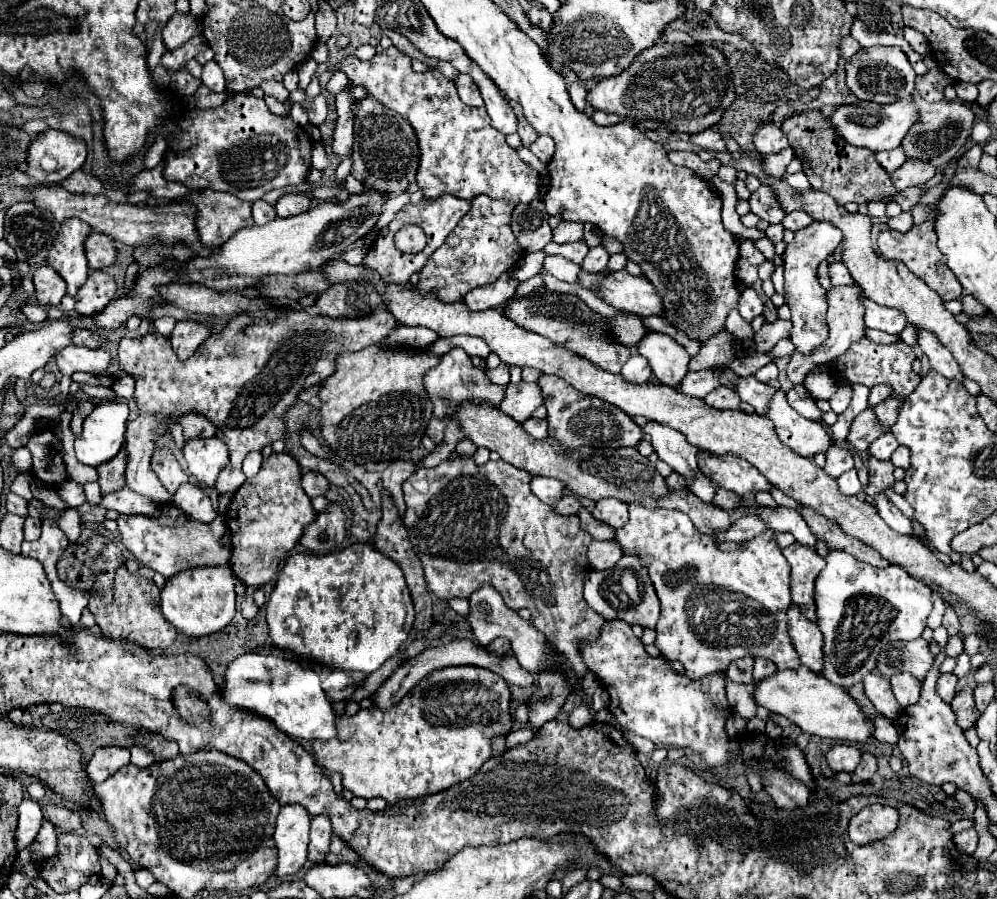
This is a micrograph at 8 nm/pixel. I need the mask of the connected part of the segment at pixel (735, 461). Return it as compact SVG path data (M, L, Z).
M698 451L698 465L704 475L712 477L720 487L738 495L772 489L770 481L762 477L754 465L738 459L736 455L710 455L708 451Z

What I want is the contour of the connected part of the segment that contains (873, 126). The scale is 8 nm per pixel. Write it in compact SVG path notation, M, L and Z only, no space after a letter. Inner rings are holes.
M912 99L884 105L878 111L864 111L864 109L858 109L854 105L840 105L830 115L830 121L832 121L834 129L844 137L844 141L848 141L856 147L868 147L872 151L884 151L884 149L900 147L900 143L908 135L910 127L914 123L918 123L918 109L914 107Z

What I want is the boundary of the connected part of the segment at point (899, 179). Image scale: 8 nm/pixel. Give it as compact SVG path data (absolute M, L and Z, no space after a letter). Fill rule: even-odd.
M908 159L904 165L900 165L892 175L892 183L896 185L896 189L906 189L912 185L924 185L926 181L930 181L936 175L936 167L932 163L920 161L920 159Z

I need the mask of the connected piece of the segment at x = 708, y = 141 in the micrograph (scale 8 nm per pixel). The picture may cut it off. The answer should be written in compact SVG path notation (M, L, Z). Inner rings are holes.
M706 129L706 131L692 135L692 143L700 145L702 149L708 149L708 151L726 151L726 141L716 129Z

